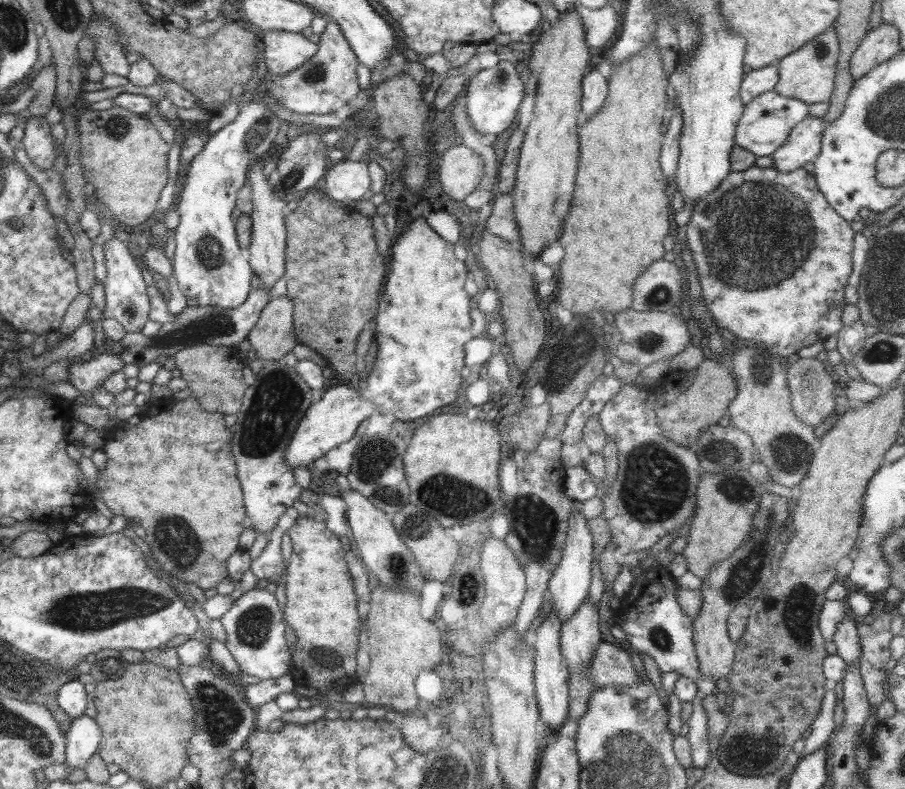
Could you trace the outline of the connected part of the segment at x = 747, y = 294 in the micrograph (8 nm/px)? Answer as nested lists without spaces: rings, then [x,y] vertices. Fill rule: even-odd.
[[[754,167],[746,171],[733,170],[722,180],[722,184],[718,184],[718,188],[714,188],[706,196],[698,198],[687,224],[686,236],[694,259],[704,304],[708,308],[714,324],[719,329],[726,329],[733,333],[740,342],[755,340],[755,342],[763,343],[774,350],[779,359],[783,360],[789,355],[798,353],[803,347],[808,347],[819,340],[824,342],[842,328],[842,309],[847,304],[844,292],[853,269],[854,233],[850,223],[828,204],[822,192],[818,190],[814,175],[805,171],[804,167],[792,170],[792,172],[778,172],[772,167]]]

